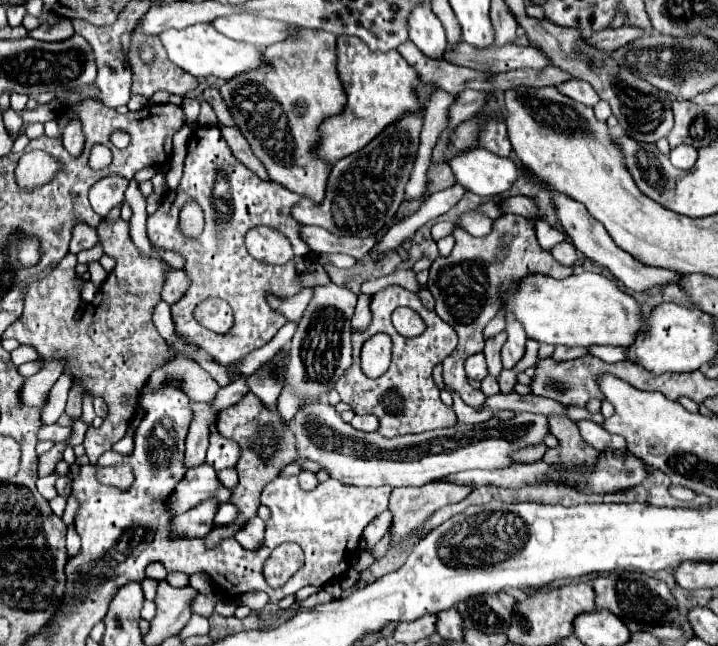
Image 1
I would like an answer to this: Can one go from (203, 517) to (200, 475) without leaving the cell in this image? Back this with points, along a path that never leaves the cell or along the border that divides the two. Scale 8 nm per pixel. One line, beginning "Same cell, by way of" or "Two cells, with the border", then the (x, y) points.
Two cells, with the border (171, 516), (187, 512), (189, 508), (194, 508), (197, 504), (199, 504), (200, 501), (212, 497), (216, 497), (216, 499), (219, 499), (222, 503)

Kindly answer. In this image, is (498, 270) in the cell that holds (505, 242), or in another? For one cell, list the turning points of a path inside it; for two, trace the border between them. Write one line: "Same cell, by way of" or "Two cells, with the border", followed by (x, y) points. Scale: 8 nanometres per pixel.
Same cell, by way of (500, 256)

